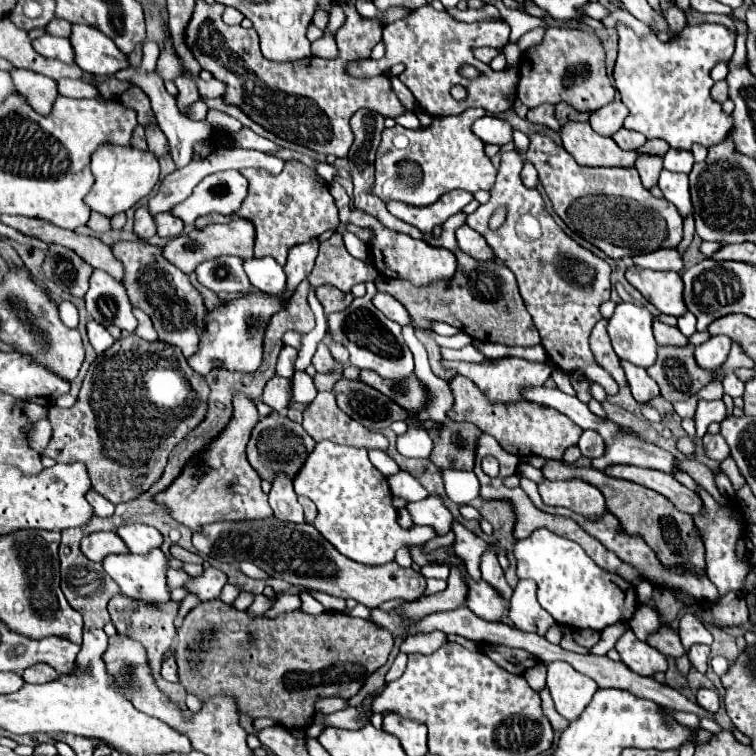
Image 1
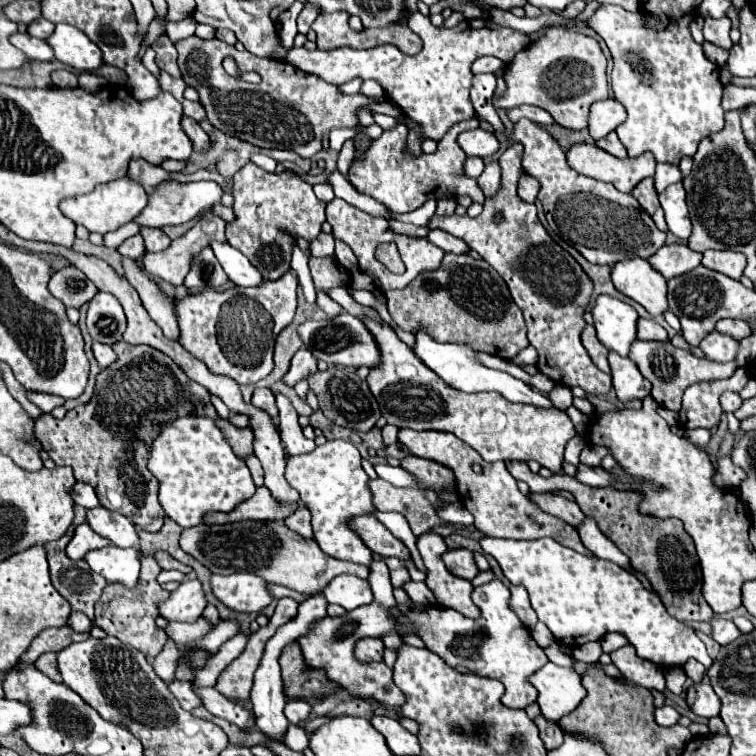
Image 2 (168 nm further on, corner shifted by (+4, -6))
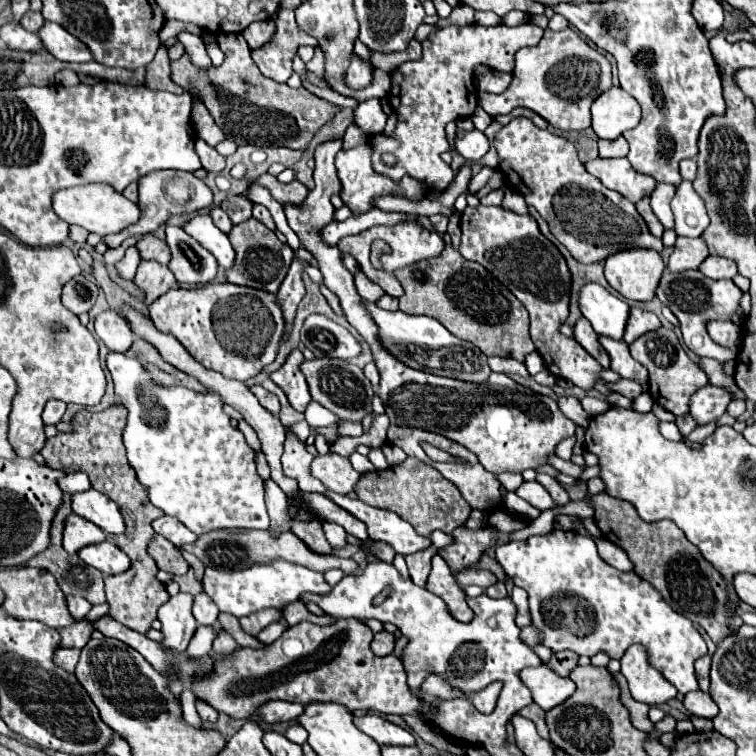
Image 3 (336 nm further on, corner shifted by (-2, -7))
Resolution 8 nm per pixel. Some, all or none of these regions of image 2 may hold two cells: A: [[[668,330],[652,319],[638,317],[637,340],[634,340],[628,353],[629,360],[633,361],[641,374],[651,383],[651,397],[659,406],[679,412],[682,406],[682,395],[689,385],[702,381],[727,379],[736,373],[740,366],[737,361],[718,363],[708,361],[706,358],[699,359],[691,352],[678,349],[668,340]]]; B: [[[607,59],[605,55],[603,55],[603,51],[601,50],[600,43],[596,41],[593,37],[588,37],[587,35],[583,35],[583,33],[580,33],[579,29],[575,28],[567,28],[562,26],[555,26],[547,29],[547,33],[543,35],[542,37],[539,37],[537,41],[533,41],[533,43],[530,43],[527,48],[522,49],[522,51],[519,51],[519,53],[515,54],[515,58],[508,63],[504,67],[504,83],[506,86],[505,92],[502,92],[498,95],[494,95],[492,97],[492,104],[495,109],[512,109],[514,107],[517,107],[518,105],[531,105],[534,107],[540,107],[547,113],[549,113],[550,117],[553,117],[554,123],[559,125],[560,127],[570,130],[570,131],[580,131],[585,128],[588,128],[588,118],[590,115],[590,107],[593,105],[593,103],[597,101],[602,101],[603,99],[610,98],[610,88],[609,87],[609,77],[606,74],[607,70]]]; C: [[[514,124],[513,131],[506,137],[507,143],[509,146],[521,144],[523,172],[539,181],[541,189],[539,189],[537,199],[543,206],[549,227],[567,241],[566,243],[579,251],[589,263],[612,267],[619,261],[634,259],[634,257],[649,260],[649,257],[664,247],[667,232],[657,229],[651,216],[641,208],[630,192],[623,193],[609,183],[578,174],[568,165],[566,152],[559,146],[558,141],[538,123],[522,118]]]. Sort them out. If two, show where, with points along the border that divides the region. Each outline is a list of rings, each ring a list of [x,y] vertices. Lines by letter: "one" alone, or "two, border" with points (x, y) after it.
A: two, border (637, 340), (652, 340), (667, 340)
B: one
C: one

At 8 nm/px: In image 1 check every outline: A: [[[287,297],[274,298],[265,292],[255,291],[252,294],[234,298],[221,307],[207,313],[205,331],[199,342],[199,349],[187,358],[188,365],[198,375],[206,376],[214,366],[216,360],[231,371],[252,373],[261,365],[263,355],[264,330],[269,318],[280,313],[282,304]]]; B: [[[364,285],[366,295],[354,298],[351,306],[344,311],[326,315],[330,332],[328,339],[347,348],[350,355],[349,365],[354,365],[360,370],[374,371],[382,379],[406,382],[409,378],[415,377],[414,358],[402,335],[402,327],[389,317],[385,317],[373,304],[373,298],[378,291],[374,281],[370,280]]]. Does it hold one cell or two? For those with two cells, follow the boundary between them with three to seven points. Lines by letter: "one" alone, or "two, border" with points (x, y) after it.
A: one
B: one

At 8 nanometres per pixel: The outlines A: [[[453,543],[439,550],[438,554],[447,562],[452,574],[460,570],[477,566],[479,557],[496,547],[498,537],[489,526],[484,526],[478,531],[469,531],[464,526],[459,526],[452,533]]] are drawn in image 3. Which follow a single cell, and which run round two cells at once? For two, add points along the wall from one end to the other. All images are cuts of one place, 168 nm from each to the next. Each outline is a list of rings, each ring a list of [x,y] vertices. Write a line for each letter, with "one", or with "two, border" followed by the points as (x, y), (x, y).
A: one

